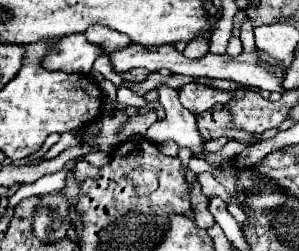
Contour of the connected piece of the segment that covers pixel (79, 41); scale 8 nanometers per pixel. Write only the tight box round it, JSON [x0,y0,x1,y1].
[41,35,103,75]

